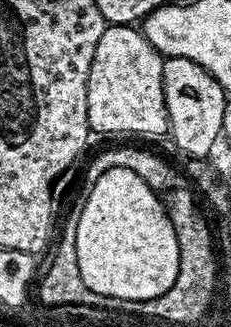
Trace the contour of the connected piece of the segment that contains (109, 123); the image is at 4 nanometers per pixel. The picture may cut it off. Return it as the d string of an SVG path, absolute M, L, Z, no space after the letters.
M110 25L96 45L92 69L88 77L88 121L91 132L102 135L163 135L167 134L170 119L164 101L163 56L153 47L141 30L134 25Z

